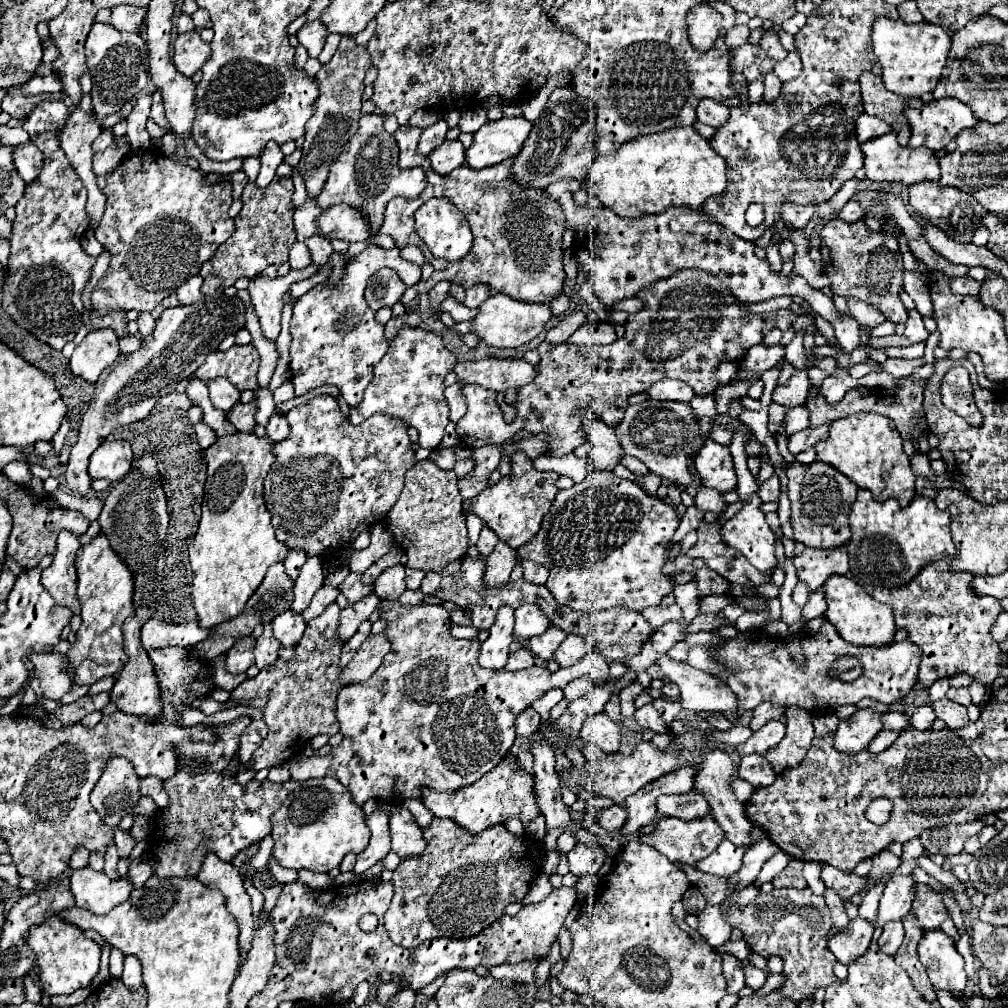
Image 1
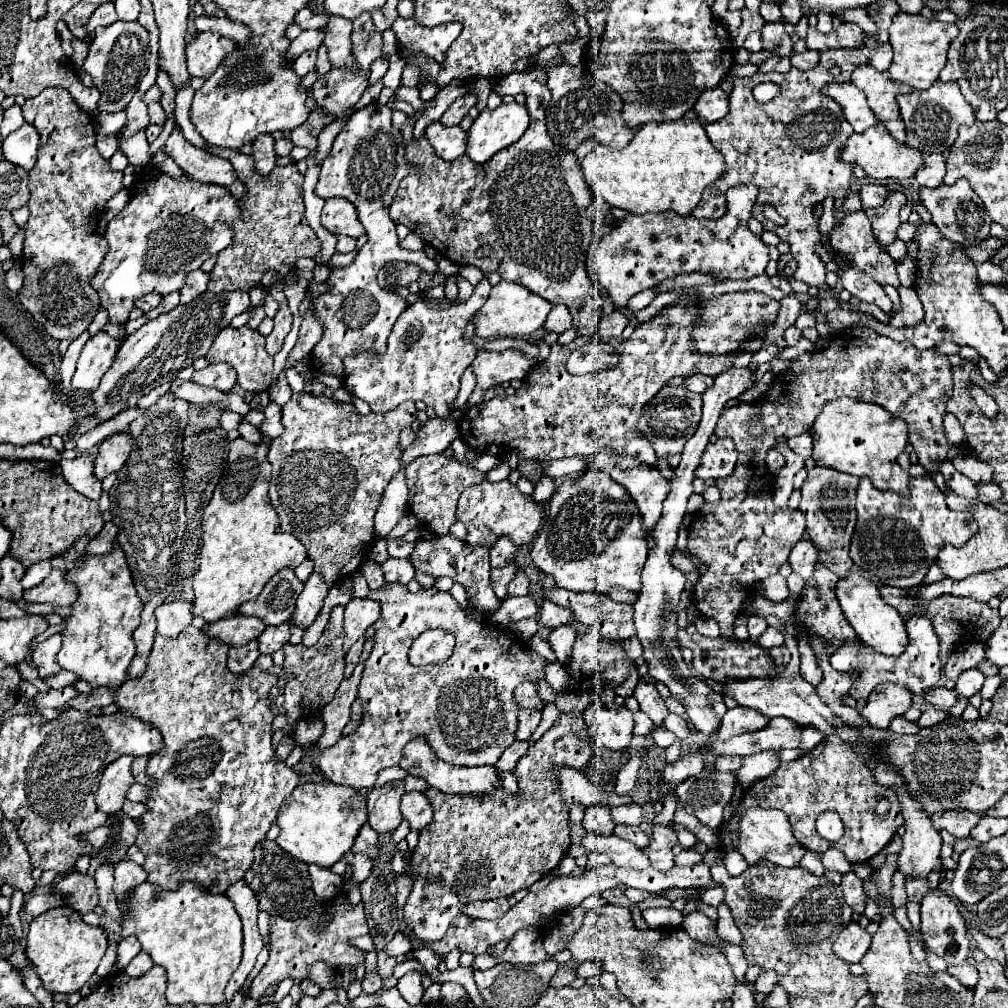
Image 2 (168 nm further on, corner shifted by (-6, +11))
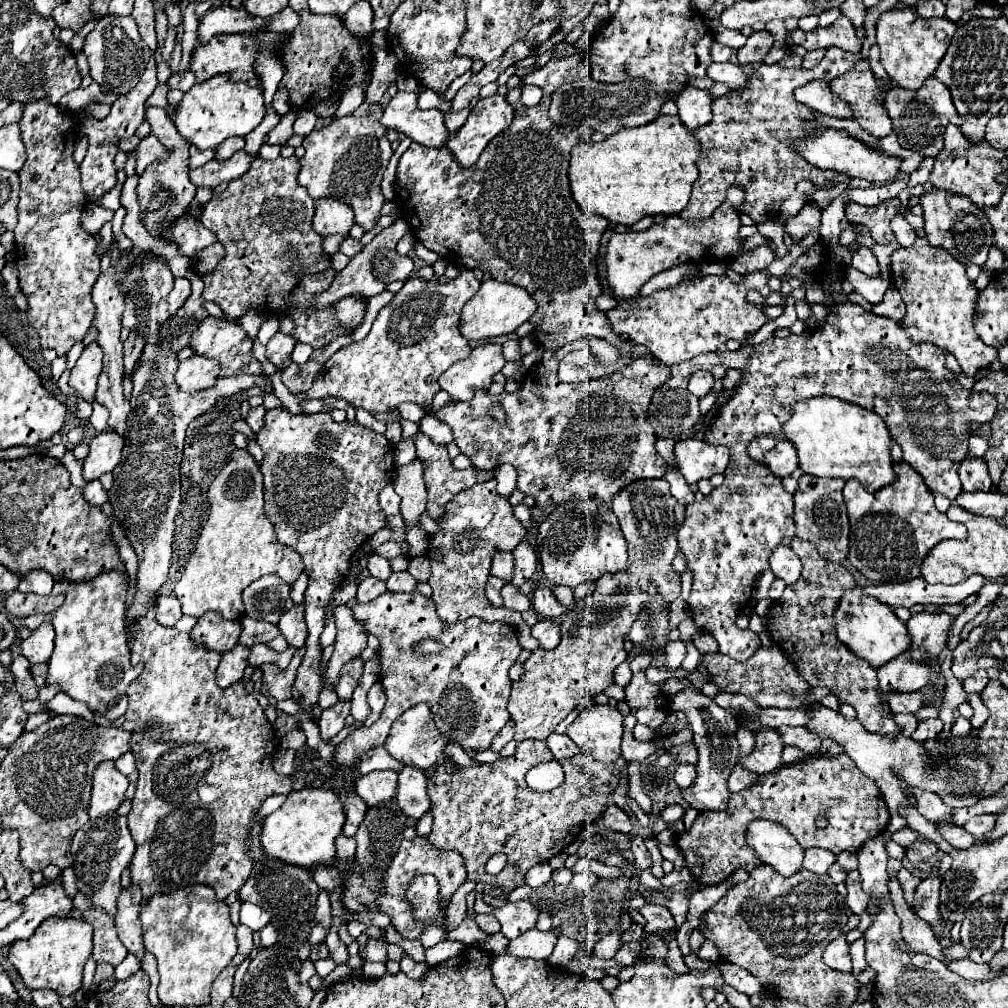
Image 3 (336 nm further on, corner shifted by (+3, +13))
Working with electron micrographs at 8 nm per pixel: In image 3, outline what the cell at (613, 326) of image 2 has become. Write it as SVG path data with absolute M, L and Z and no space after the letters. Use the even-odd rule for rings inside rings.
M755 271L745 275L741 283L733 283L727 275L683 281L675 289L659 289L647 297L621 301L615 309L607 311L607 319L613 331L629 335L665 365L683 363L691 357L717 351L729 339L745 343L767 323L765 305L747 301L749 289L757 289L763 297L769 295L767 277L767 271Z

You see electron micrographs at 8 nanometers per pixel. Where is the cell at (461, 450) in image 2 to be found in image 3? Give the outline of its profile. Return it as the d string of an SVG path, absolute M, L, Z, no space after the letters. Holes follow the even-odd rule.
M425 415L419 421L419 427L421 427L421 433L425 433L429 439L433 439L433 443L437 443L437 445L451 443L451 429L445 423L441 423L437 417Z

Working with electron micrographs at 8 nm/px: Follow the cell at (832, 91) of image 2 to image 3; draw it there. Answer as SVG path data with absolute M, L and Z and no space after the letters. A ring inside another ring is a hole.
M811 81L795 91L795 99L815 111L821 111L823 115L831 115L837 119L853 119L853 107L849 103L841 103L833 91L829 91L829 85L825 81Z

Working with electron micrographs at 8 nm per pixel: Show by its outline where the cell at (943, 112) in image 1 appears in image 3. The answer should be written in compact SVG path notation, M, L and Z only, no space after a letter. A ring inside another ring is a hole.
M929 77L921 89L909 91L903 87L891 87L885 95L885 109L893 121L893 129L903 149L917 151L923 157L935 157L943 147L943 133L949 123L961 125L961 115L953 107L949 89L935 77Z

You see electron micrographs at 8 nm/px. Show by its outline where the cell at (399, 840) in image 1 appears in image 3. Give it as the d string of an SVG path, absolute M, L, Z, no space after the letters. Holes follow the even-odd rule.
M405 767L399 773L397 803L407 817L421 819L429 809L429 797L425 789L425 773L415 767Z

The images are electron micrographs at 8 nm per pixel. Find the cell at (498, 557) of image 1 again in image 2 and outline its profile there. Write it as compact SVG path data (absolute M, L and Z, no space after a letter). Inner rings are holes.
M516 563L508 565L506 569L492 569L490 581L492 581L492 589L500 601L504 601L508 595L508 583L514 579L514 569L516 569Z

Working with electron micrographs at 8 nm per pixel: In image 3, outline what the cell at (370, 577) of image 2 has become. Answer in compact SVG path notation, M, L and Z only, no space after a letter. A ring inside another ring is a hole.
M367 577L359 583L359 591L357 591L357 599L361 603L367 603L371 599L375 599L377 595L381 595L385 591L385 583L379 581L379 579L373 579L373 577Z

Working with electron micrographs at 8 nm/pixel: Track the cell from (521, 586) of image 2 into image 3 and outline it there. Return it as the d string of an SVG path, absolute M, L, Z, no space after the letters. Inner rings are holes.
M523 541L521 545L515 547L513 557L515 557L515 573L513 573L511 585L521 587L533 575L535 567L537 567L537 555L535 555L533 547Z

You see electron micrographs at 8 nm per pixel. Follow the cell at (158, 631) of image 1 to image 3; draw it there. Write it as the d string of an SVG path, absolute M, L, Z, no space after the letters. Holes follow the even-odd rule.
M157 597L155 605L155 617L163 627L173 627L181 619L181 603L177 597Z

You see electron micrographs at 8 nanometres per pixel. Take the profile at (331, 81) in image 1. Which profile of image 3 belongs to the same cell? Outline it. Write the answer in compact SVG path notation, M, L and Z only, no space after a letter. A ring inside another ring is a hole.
M359 1L355 3L343 17L343 23L347 27L349 33L367 39L373 33L373 9L369 5L369 1Z

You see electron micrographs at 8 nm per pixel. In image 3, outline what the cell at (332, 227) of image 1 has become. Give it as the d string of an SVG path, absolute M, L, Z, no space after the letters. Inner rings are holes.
M319 199L315 203L315 217L313 217L313 231L319 235L349 235L351 227L355 225L353 209L337 199Z

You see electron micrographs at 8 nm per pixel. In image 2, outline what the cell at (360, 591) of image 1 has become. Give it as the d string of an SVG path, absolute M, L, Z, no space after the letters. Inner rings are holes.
M388 583L384 589L370 591L368 599L378 601L382 605L382 613L374 623L374 649L366 661L358 689L358 697L364 701L366 713L360 727L352 735L342 737L330 749L314 755L314 763L320 767L326 779L354 789L370 789L382 769L400 763L402 747L414 735L424 735L430 747L436 749L436 755L448 763L464 767L496 765L502 751L514 743L514 733L518 727L518 705L514 705L514 689L522 681L540 681L544 677L544 659L536 651L532 651L530 645L520 641L510 629L492 625L490 621L470 619L450 593L434 589L410 593L404 585ZM438 627L452 631L456 637L452 657L440 665L410 665L410 645L420 633Z

